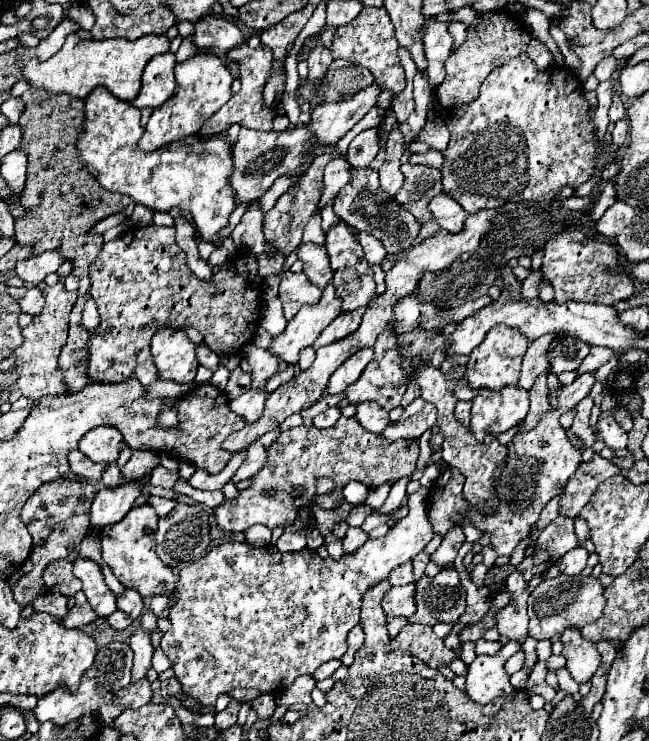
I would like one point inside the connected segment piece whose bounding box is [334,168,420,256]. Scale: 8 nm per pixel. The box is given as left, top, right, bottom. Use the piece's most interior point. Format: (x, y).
(363, 206)

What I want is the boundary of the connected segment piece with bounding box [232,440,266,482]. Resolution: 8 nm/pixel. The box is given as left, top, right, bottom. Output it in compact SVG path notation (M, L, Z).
M256 440L250 444L248 452L246 452L246 460L242 462L242 466L238 468L238 472L234 474L234 482L240 482L240 480L246 480L246 478L252 478L262 466L264 466L264 460L266 460L266 448Z

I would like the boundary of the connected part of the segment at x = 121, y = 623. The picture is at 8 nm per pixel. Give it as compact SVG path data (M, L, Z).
M116 610L116 612L114 612L112 616L108 616L106 620L108 620L110 628L114 628L114 630L126 630L126 628L132 624L132 618L130 618L128 614L124 614L122 610Z

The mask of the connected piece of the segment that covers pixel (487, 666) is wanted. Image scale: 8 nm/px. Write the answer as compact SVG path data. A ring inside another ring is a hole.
M510 640L496 656L476 656L476 660L468 666L466 694L478 704L488 704L494 698L508 696L514 688L510 684L510 676L504 670L504 664L520 650L521 644Z

